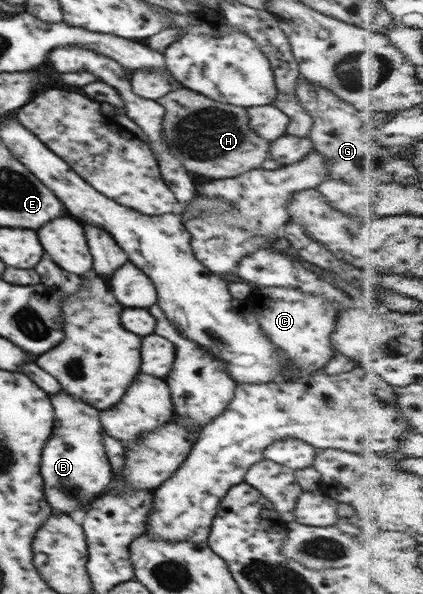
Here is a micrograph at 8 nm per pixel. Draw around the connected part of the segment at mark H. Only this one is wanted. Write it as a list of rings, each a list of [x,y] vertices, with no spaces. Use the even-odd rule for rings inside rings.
[[[177,88],[168,95],[161,97],[158,103],[165,108],[163,118],[162,141],[168,147],[168,152],[173,158],[179,159],[185,170],[190,174],[214,179],[238,176],[246,171],[257,169],[261,164],[270,159],[270,143],[261,135],[253,132],[249,126],[249,114],[243,107],[218,103],[187,88]]]

